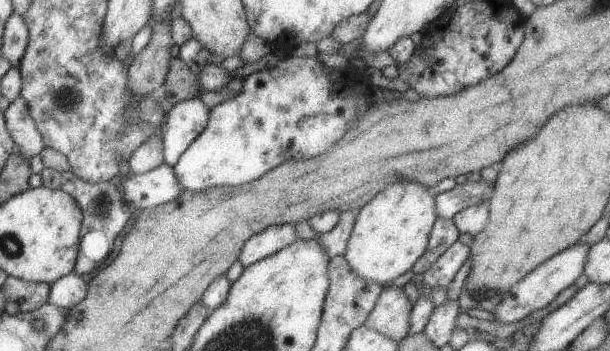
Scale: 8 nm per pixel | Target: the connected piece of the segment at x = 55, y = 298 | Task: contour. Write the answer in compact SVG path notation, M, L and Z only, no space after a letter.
M70 272L50 285L48 303L69 311L85 298L87 287L79 274Z

